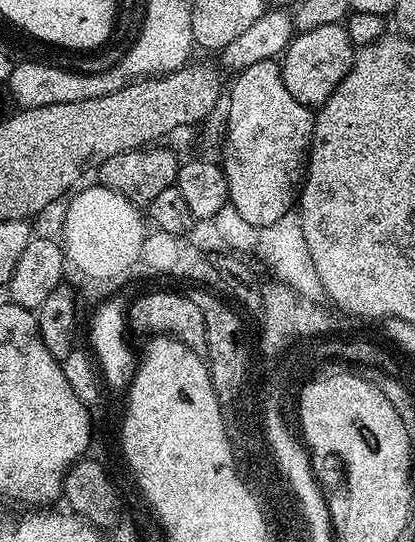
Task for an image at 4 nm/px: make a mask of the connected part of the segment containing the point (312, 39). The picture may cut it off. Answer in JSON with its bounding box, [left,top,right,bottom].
[281,23,356,110]

